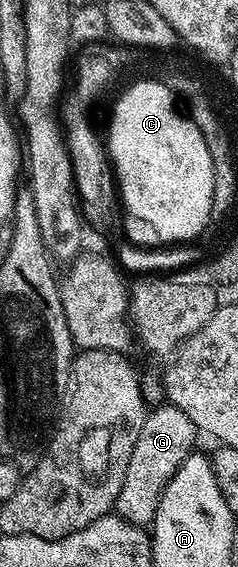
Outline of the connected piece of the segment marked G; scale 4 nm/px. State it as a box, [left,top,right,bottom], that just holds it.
[115,404,195,528]

